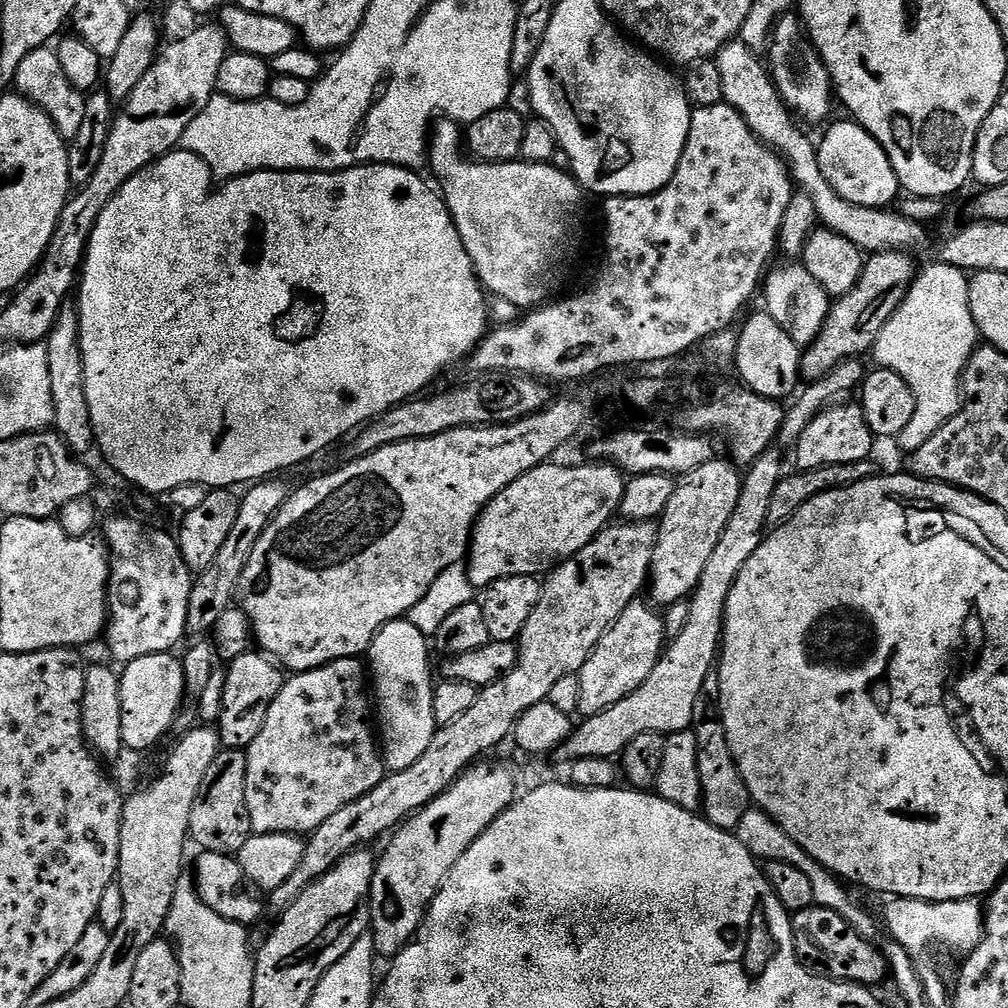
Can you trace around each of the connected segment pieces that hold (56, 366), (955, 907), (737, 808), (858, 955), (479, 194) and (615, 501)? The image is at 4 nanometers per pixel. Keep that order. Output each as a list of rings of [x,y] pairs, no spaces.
[[[61,310],[46,341],[48,361],[50,362],[50,388],[54,394],[56,410],[54,428],[73,453],[84,454],[80,452],[93,451],[96,435],[90,418],[90,402],[86,402],[84,355],[80,349],[79,313],[72,313],[70,326],[66,326],[67,322],[68,312]]]
[[[892,898],[884,908],[884,924],[888,932],[912,956],[920,956],[927,948],[941,944],[952,952],[967,954],[978,946],[984,935],[984,908],[975,900],[905,900]]]
[[[717,671],[707,675],[700,697],[694,704],[694,731],[698,738],[698,778],[702,778],[702,815],[705,820],[722,830],[735,833],[742,814],[750,807],[750,797],[742,774],[730,754],[730,742],[726,742],[726,730],[720,720],[720,678]]]
[[[813,906],[792,916],[794,950],[800,964],[815,976],[827,980],[841,980],[844,984],[876,986],[890,976],[890,967],[884,956],[872,945],[871,939],[859,936],[837,912]]]
[[[447,118],[435,121],[427,159],[430,168],[432,164],[433,174],[440,179],[439,191],[485,289],[493,297],[506,298],[520,310],[535,310],[549,303],[568,276],[568,267],[580,248],[580,231],[584,228],[584,220],[580,217],[582,189],[571,171],[564,169],[563,172],[552,162],[531,164],[523,158],[501,164],[469,158],[462,143],[461,125]]]
[[[591,462],[581,468],[567,468],[564,464],[556,463],[539,464],[534,470],[522,474],[522,478],[510,482],[510,486],[506,486],[506,490],[502,490],[502,494],[495,496],[484,508],[484,513],[472,530],[472,542],[466,557],[473,589],[489,588],[507,576],[540,578],[551,573],[556,565],[563,564],[578,554],[578,550],[585,548],[619,513],[626,483],[625,473],[619,468],[607,462]]]

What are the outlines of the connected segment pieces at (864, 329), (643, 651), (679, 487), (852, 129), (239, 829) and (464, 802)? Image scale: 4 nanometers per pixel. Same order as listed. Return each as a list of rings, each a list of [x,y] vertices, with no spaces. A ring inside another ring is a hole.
[[[897,250],[878,252],[865,259],[864,270],[854,286],[854,290],[850,290],[850,294],[839,297],[829,307],[828,317],[818,334],[818,338],[814,338],[814,342],[803,349],[800,357],[801,381],[811,382],[826,378],[826,374],[830,374],[830,370],[834,370],[842,362],[863,357],[863,352],[865,354],[871,353],[878,334],[882,334],[882,326],[886,326],[886,322],[898,310],[898,306],[904,302],[906,294],[912,288],[912,283],[916,281],[918,267],[916,268],[915,262],[908,256],[911,255],[907,251]]]
[[[637,598],[606,630],[606,634],[594,646],[590,658],[586,658],[584,665],[580,667],[579,677],[582,682],[582,691],[578,697],[579,715],[587,718],[594,714],[602,714],[602,710],[610,710],[626,694],[634,694],[646,678],[650,678],[650,670],[660,660],[660,653],[666,647],[664,635],[664,617],[651,603],[643,604],[643,599]]]
[[[711,460],[706,466],[698,466],[698,470],[679,477],[670,506],[658,518],[650,573],[651,599],[657,605],[677,604],[691,597],[714,546],[718,546],[718,538],[722,538],[722,530],[726,530],[726,522],[730,522],[730,514],[734,514],[734,506],[738,506],[742,472],[737,465],[724,460]]]
[[[844,118],[841,124],[834,125],[818,140],[816,153],[826,182],[830,182],[830,186],[842,198],[846,198],[846,202],[884,210],[891,205],[888,203],[892,199],[895,201],[901,195],[902,189],[886,150],[882,150],[880,143],[861,124],[851,119]]]
[[[221,750],[210,764],[210,770],[206,770],[206,782],[202,782],[202,790],[198,790],[198,798],[194,802],[194,810],[190,812],[190,840],[193,845],[197,844],[197,849],[213,852],[214,854],[226,854],[227,856],[236,856],[246,846],[246,842],[253,836],[252,823],[250,822],[250,810],[246,806],[246,766],[248,765],[247,755],[240,750]]]
[[[480,762],[461,774],[434,802],[408,817],[391,833],[388,849],[376,862],[372,879],[370,935],[377,957],[395,958],[412,943],[420,923],[450,870],[476,839],[517,799],[516,776],[504,764]]]

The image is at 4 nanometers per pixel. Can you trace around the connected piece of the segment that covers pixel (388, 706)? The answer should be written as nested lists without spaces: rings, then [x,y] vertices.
[[[401,618],[382,626],[366,653],[366,664],[370,669],[370,688],[374,693],[374,716],[378,721],[378,740],[382,745],[382,755],[388,772],[414,766],[414,762],[418,762],[418,758],[426,754],[438,727],[434,718],[434,679],[432,680],[432,660],[428,657],[428,648],[430,652],[429,637],[424,636],[422,630],[412,624],[411,619]]]

